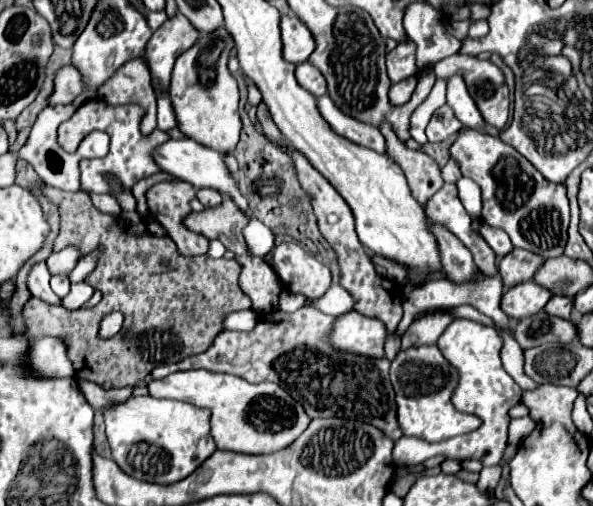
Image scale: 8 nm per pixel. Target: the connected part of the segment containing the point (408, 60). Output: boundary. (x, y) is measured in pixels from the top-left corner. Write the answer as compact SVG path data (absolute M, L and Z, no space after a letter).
M411 40L399 44L393 52L387 54L387 74L392 84L418 75L418 68L415 66L415 44Z

